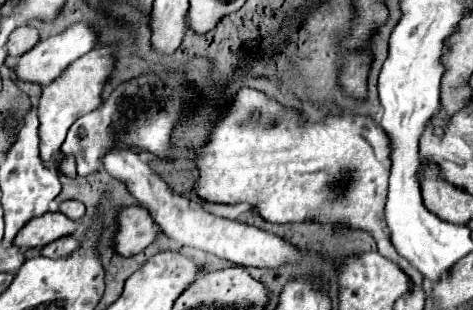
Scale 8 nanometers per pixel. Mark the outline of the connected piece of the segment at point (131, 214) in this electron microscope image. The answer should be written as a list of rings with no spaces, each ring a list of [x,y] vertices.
[[[128,207],[120,213],[120,233],[116,235],[116,251],[124,257],[140,253],[154,237],[154,219],[142,207]]]

